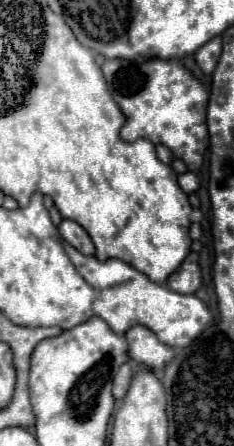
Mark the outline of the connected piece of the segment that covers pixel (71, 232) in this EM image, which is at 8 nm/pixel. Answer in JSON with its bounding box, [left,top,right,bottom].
[59,219,95,255]

